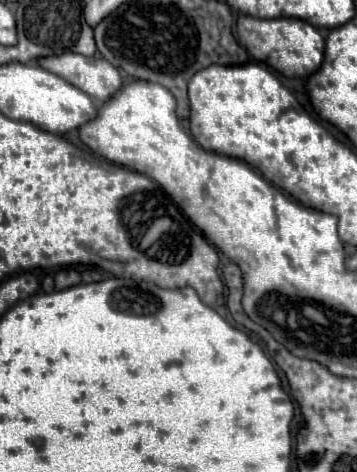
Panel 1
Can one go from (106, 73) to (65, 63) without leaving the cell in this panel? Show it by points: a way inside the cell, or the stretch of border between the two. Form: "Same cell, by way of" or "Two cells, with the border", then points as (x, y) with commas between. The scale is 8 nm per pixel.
Same cell, by way of (81, 63), (77, 60)

